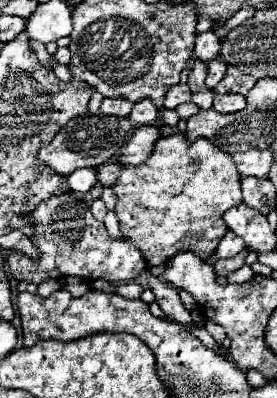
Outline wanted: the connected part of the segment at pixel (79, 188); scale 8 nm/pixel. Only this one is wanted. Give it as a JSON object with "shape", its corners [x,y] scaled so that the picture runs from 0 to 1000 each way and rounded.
{"shape":[[[285,425],[271,435],[256,435],[242,445],[242,465],[256,470],[256,480],[271,485],[314,485],[329,480],[343,465],[350,465],[350,440],[343,440],[343,425]]]}

